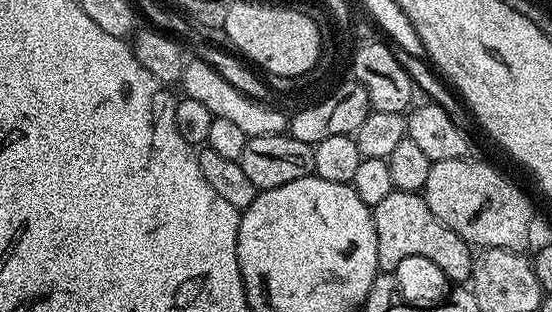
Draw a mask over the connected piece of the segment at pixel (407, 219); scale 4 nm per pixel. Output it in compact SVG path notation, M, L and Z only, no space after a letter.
M395 191L383 199L383 203L372 206L375 223L375 239L379 247L377 267L380 272L393 273L403 259L411 255L423 255L423 259L431 259L443 275L451 283L465 283L472 278L475 260L474 246L468 245L451 227L439 223L435 215L431 215L431 207L427 207L421 193Z

